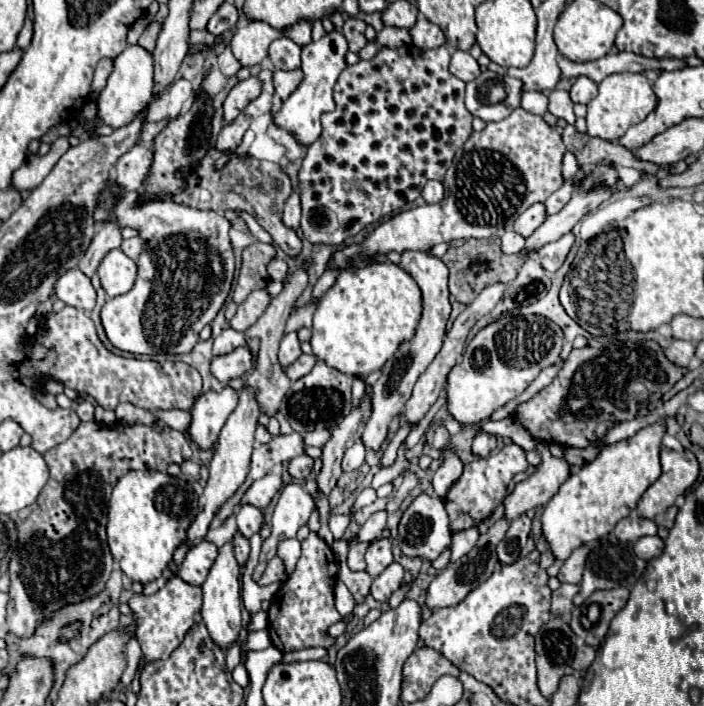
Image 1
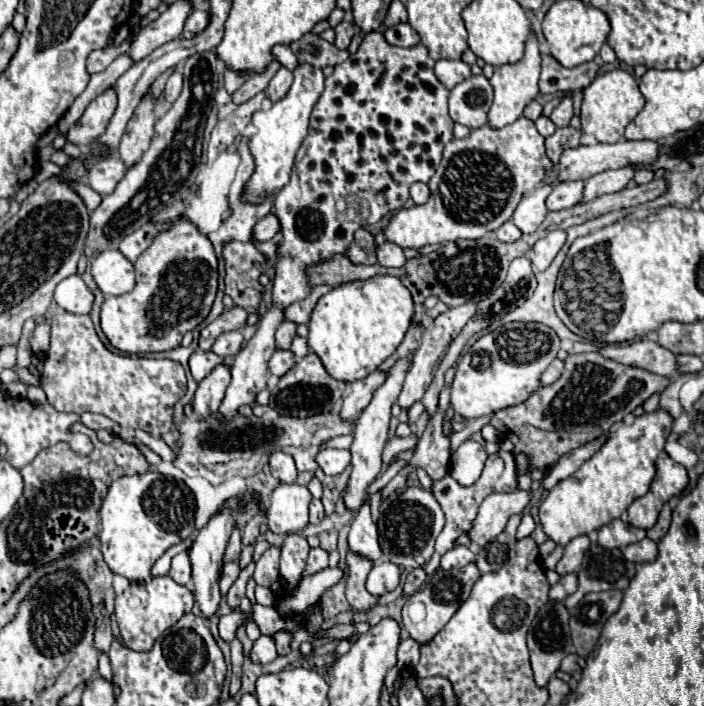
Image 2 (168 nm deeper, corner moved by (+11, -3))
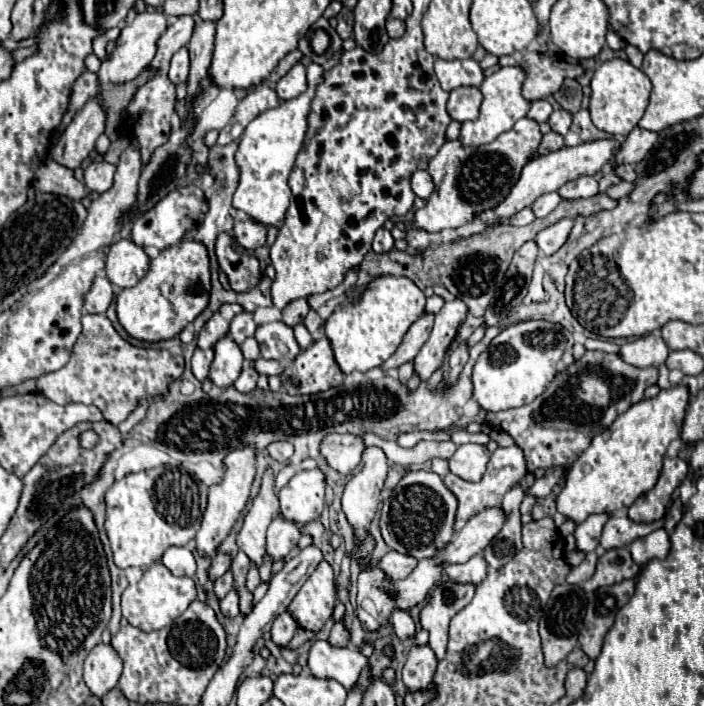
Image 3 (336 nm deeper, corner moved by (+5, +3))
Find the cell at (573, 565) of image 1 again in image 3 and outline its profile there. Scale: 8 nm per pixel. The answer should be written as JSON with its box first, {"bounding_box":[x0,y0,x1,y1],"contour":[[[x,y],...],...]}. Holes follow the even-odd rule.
{"bounding_box":[574,512,610,552],"contour":[[[602,512],[602,514],[592,514],[588,516],[574,532],[576,536],[576,546],[578,550],[584,550],[584,552],[594,552],[598,542],[600,542],[600,532],[606,524],[606,520],[610,518],[610,514]]]}

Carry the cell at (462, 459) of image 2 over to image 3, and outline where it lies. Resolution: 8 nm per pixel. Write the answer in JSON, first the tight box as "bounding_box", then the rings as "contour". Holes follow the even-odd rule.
{"bounding_box":[450,444,490,482],"contour":[[[480,444],[458,446],[458,450],[450,458],[450,472],[464,480],[478,482],[478,478],[482,478],[482,474],[486,472],[488,458],[490,458],[490,452],[486,446],[480,446]]]}

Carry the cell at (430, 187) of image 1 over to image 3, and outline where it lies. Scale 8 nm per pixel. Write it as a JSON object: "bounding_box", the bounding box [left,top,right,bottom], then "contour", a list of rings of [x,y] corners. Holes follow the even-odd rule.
{"bounding_box":[410,170,434,200],"contour":[[[416,170],[410,178],[410,184],[412,184],[412,190],[418,198],[426,200],[432,192],[434,192],[434,184],[432,184],[432,178],[426,170]]]}

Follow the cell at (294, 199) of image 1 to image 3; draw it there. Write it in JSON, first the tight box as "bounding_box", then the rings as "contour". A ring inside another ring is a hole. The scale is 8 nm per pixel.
{"bounding_box":[234,218,268,250],"contour":[[[250,218],[234,224],[234,238],[238,246],[242,246],[244,250],[256,250],[264,246],[266,232],[268,232],[266,226],[258,226],[258,222],[250,222]]]}

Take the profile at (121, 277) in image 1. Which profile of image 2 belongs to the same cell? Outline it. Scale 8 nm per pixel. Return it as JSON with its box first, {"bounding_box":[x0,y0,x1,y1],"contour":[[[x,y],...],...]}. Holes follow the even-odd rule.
{"bounding_box":[92,248,134,298],"contour":[[[114,248],[104,250],[94,258],[92,276],[104,298],[120,296],[134,288],[134,266]]]}

